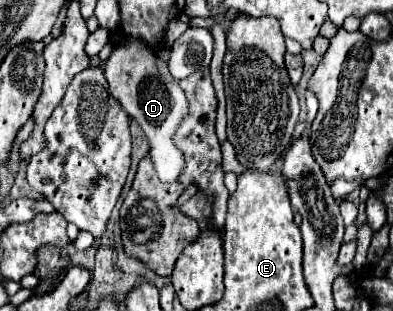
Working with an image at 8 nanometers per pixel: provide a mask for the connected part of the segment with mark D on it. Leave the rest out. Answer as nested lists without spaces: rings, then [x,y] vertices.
[[[127,42],[119,48],[115,48],[105,64],[105,78],[109,82],[111,96],[121,104],[121,108],[139,124],[145,138],[149,140],[149,158],[155,166],[157,176],[161,182],[177,182],[183,168],[185,168],[185,156],[175,146],[175,132],[181,126],[181,122],[189,114],[189,102],[175,80],[165,80],[155,66],[155,52],[147,46],[141,46],[141,42]]]

